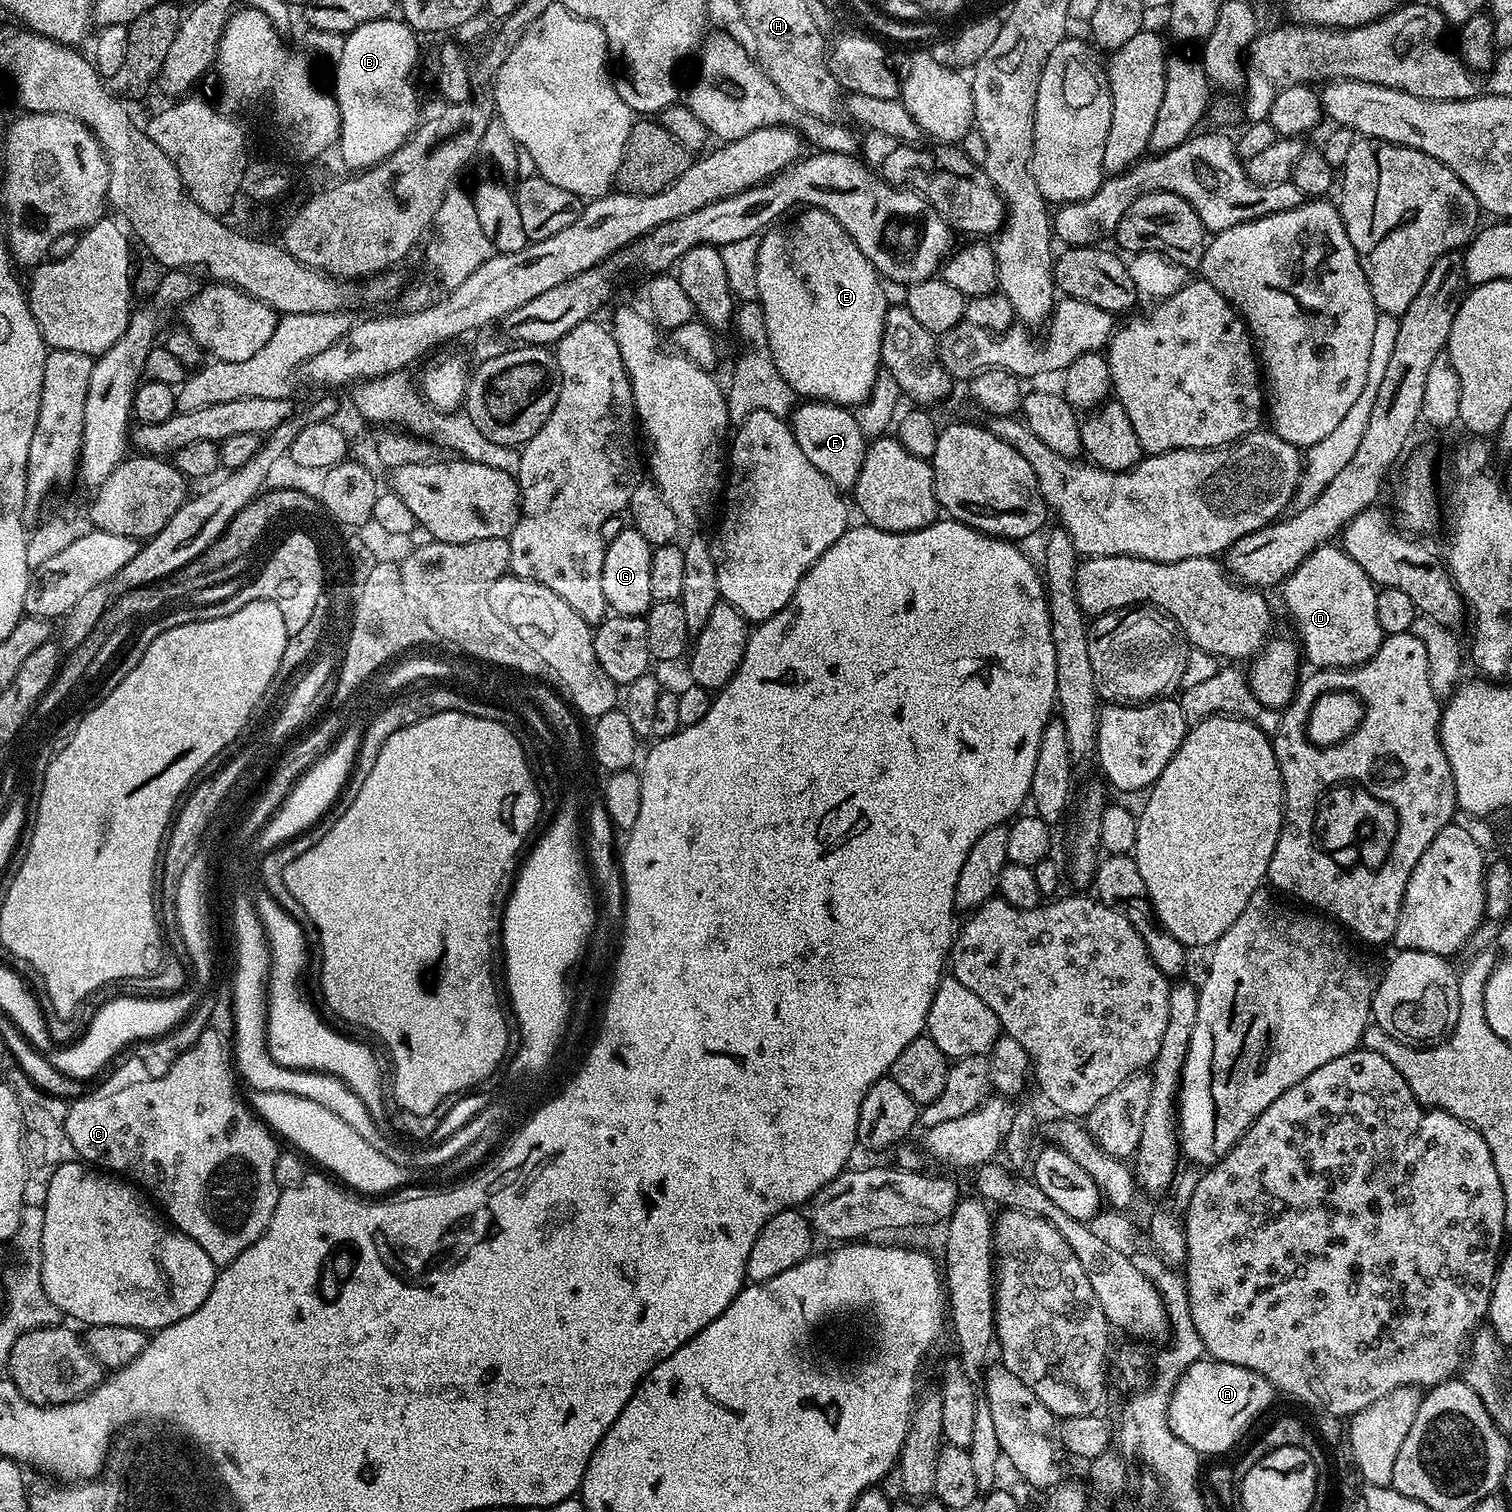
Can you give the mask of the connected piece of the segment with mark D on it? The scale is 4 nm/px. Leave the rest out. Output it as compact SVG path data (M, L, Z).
M1325 546L1316 548L1299 564L1289 576L1284 579L1282 585L1284 591L1284 604L1296 623L1296 632L1300 635L1299 647L1302 656L1313 665L1313 669L1322 668L1357 668L1359 664L1365 664L1370 658L1374 658L1380 644L1384 641L1385 634L1382 626L1378 626L1378 602L1376 601L1377 585L1372 579L1350 558L1340 546Z

